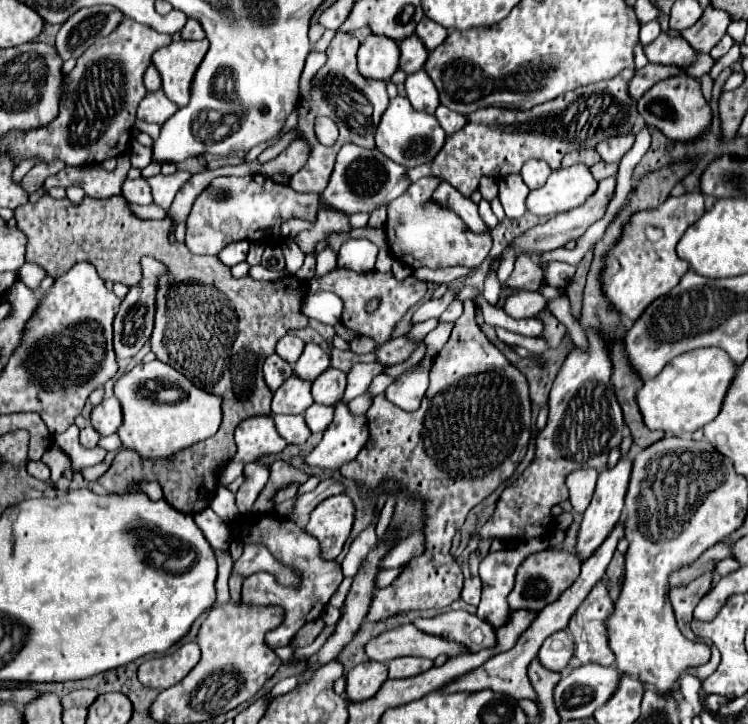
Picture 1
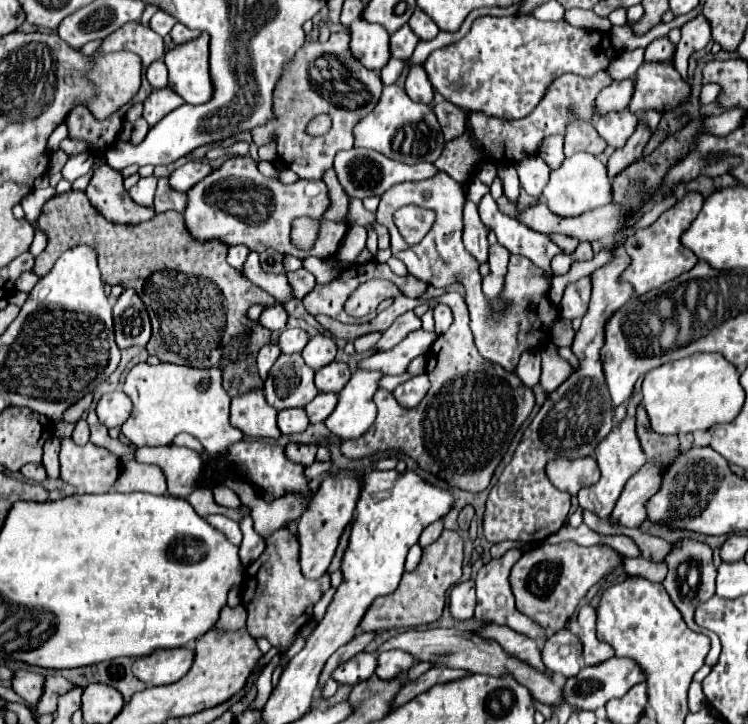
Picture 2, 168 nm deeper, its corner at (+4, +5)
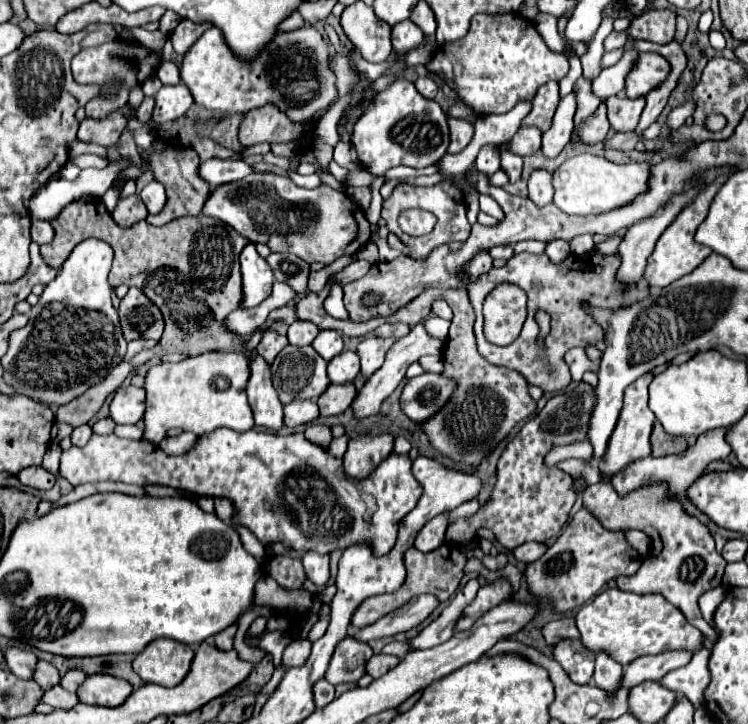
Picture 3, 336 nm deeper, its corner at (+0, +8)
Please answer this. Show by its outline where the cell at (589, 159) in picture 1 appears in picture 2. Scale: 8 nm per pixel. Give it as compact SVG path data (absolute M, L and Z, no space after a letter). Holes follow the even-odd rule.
M571 120L565 134L565 156L573 156L575 152L601 154L607 148L607 142L597 134L589 120Z

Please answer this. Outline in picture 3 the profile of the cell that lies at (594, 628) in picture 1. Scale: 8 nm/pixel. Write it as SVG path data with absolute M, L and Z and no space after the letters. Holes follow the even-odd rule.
M597 651L595 653L593 681L601 689L605 689L605 691L617 691L621 675L623 675L623 667L617 661L613 661L605 651Z

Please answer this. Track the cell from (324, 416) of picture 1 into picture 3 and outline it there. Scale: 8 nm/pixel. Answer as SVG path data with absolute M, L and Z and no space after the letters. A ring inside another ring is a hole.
M353 383L329 385L327 391L317 401L319 411L321 411L321 417L329 417L329 415L343 413L351 405L355 393L357 393L357 389L355 389Z

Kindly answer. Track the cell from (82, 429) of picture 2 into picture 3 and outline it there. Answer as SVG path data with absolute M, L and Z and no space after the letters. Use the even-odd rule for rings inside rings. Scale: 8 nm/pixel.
M79 425L79 427L75 427L73 433L71 433L71 441L73 441L73 445L81 447L81 445L85 445L85 443L89 441L91 435L93 435L93 431L91 431L89 425Z

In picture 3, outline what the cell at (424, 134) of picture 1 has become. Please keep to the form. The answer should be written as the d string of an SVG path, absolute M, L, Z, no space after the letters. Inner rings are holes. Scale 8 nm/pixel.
M397 79L393 85L389 85L373 99L373 105L357 121L351 143L357 149L363 167L376 176L371 183L373 187L371 207L365 211L365 215L371 224L378 225L383 203L379 190L385 182L385 171L397 165L427 167L441 159L441 155L445 155L449 147L447 115L433 99L425 99L423 95L419 95L411 81Z

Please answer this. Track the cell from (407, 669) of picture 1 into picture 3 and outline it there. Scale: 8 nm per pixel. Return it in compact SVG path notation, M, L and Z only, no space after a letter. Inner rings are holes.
M385 653L373 655L373 657L369 659L369 663L367 663L367 673L369 673L373 679L377 679L377 677L385 675L385 671L393 669L399 661L401 661L401 659L395 657L395 655L385 655Z

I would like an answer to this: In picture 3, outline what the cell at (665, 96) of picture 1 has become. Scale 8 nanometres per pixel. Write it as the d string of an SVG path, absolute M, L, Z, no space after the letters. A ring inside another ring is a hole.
M639 53L637 63L625 81L625 95L629 99L637 99L657 89L671 73L671 67L665 57L655 53Z

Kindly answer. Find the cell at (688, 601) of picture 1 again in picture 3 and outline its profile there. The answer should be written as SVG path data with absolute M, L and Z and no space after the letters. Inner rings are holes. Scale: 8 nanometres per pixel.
M611 483L589 485L583 491L583 507L589 509L609 531L636 529L647 533L653 541L651 557L641 563L635 575L619 577L617 587L631 593L661 593L669 603L681 609L693 627L697 627L709 641L715 643L717 633L703 619L697 601L705 591L721 585L727 561L715 551L715 541L709 529L695 517L689 517L675 499L667 499L665 485L649 485L625 497L619 497Z

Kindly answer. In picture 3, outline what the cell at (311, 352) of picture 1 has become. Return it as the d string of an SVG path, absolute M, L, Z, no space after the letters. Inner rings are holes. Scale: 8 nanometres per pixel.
M325 329L319 331L319 335L311 345L325 361L331 361L335 355L343 351L343 339L337 331L325 331Z

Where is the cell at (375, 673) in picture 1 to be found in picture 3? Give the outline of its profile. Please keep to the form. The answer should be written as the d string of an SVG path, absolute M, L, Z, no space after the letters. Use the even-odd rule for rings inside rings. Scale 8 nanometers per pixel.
M353 637L343 639L333 653L325 679L333 685L359 681L365 675L365 665L371 659L371 655L373 651L367 643L361 643Z

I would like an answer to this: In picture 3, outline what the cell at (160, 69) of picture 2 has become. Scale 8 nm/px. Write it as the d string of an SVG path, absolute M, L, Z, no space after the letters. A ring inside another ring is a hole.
M163 61L157 69L157 77L163 85L177 85L181 79L179 79L179 67L171 61Z

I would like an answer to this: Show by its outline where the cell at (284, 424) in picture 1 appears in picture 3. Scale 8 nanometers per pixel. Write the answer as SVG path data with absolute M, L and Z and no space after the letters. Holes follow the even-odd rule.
M293 401L285 405L285 425L301 427L313 423L319 417L319 407L313 401Z

